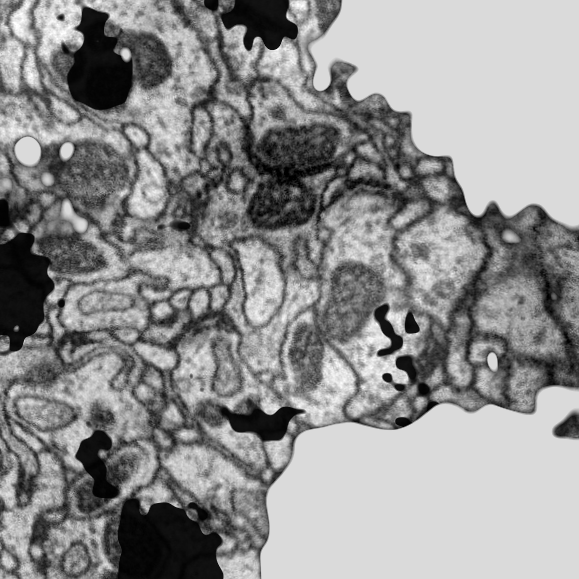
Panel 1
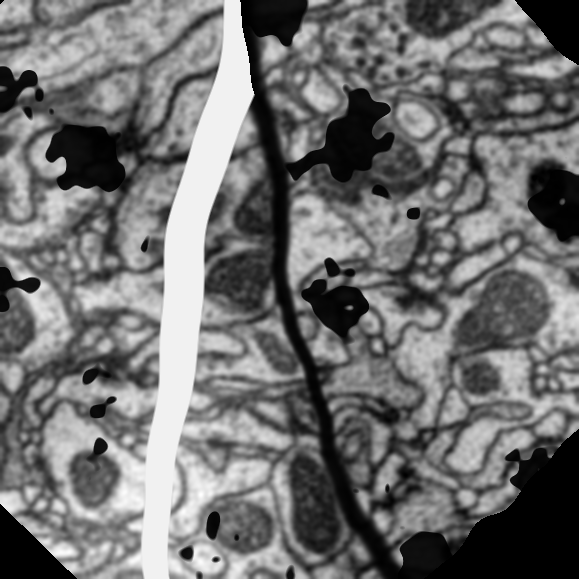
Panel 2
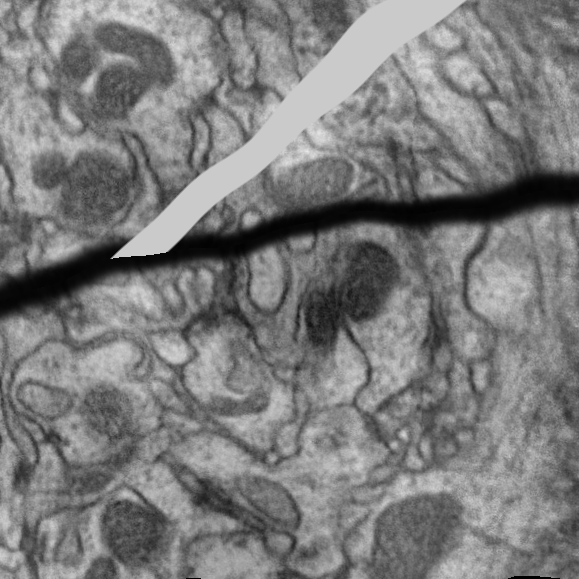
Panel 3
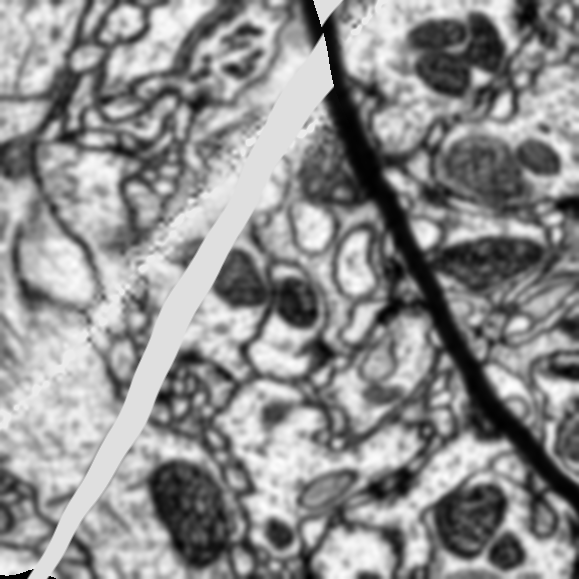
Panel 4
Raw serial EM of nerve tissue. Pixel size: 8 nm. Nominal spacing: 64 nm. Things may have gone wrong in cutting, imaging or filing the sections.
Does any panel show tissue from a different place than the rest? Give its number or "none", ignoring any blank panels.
none

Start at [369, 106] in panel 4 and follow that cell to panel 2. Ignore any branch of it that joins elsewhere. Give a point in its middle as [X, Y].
[472, 197]

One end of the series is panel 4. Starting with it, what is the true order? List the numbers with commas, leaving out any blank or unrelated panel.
4, 3, 1, 2

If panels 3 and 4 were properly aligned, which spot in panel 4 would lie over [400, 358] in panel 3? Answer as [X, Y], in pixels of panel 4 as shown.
[208, 333]

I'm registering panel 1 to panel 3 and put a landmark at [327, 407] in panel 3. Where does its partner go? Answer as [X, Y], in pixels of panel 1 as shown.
[316, 416]

